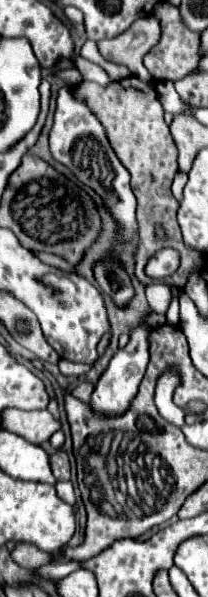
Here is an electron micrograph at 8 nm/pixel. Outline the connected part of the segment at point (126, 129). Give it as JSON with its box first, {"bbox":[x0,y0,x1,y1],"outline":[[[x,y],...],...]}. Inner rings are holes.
{"bbox":[75,78,191,288],"outline":[[[125,78],[119,82],[111,82],[109,86],[99,86],[95,82],[81,82],[75,86],[75,94],[87,102],[87,106],[97,114],[97,118],[107,128],[109,142],[123,162],[125,168],[131,172],[131,188],[137,198],[137,226],[139,226],[139,246],[135,252],[135,276],[143,286],[153,284],[153,278],[147,278],[143,272],[145,260],[163,246],[173,246],[181,254],[179,270],[163,278],[161,282],[169,286],[183,288],[185,286],[185,256],[191,256],[191,250],[185,246],[179,224],[177,211],[179,202],[171,194],[171,182],[177,174],[177,148],[171,138],[169,126],[163,120],[163,106],[157,100],[157,94],[135,78]],[[163,226],[165,238],[155,236],[155,228]]]}

